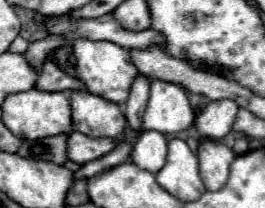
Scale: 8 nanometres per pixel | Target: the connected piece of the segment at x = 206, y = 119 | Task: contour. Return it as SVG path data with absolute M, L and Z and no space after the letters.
M232 99L210 101L202 113L196 117L196 129L202 139L222 139L234 125L238 113L238 103Z

